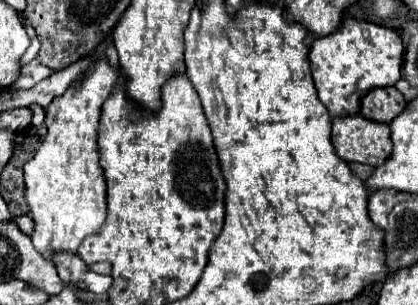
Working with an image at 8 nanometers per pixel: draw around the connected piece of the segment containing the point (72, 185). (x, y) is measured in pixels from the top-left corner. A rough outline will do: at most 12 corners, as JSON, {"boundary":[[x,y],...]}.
{"boundary":[[108,60],[46,106],[24,166],[32,242],[76,254],[106,218]]}

